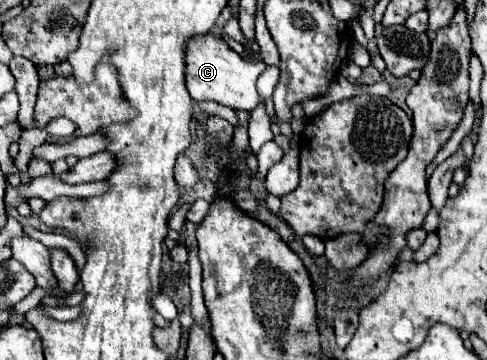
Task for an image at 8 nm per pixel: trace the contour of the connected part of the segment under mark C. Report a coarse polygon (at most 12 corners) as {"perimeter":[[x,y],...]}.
{"perimeter":[[222,36],[186,46],[186,88],[196,102],[254,110],[262,62]]}

